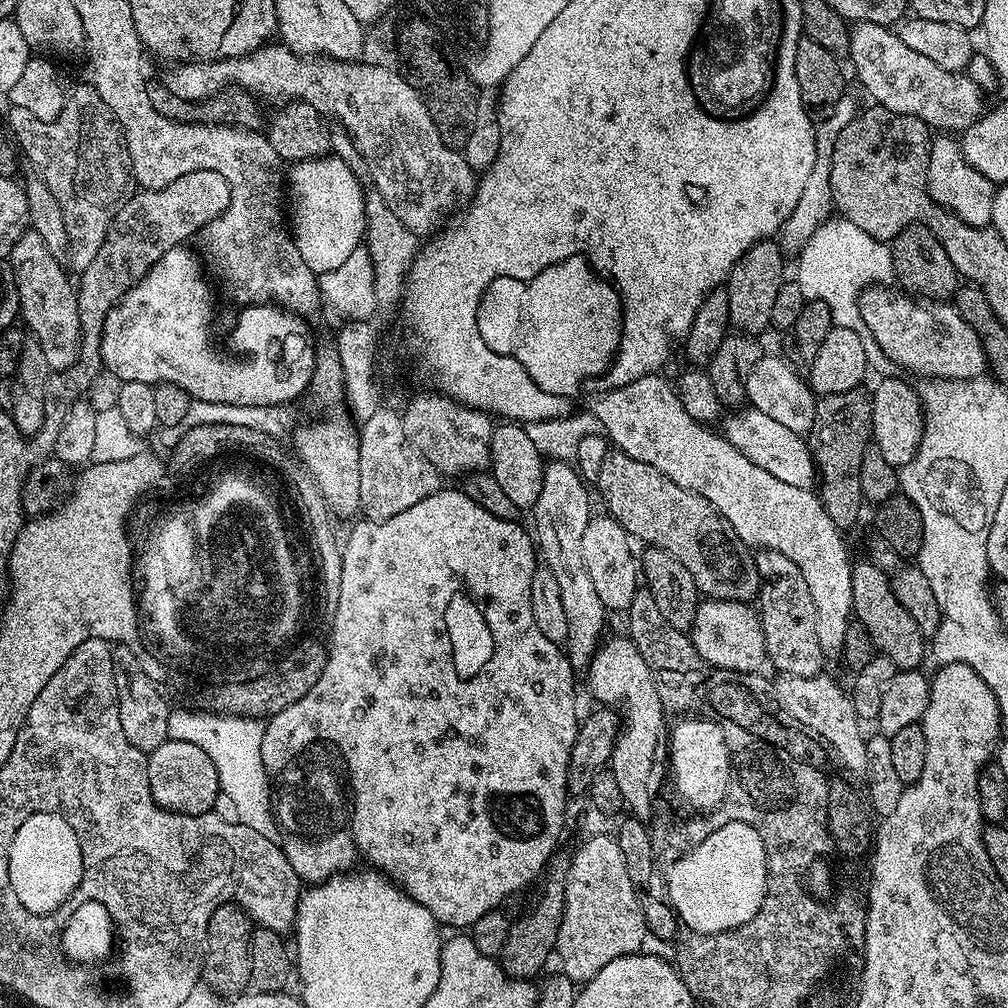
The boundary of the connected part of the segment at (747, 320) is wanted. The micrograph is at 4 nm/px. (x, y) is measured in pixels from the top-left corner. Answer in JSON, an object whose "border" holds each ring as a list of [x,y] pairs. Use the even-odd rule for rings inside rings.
{"border":[[[775,239],[759,240],[728,272],[726,287],[730,302],[730,324],[733,329],[744,334],[761,334],[769,331],[771,315],[774,309],[774,298],[785,282],[784,256],[776,245]]]}

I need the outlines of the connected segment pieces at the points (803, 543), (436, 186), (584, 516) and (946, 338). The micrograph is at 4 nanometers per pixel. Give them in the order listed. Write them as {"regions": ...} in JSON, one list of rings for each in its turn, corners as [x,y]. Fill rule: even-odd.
{"regions":[[[[660,378],[635,380],[621,388],[608,388],[590,408],[593,416],[598,418],[603,435],[613,440],[615,447],[624,455],[634,458],[643,464],[654,466],[666,474],[678,486],[706,498],[732,523],[734,534],[742,538],[742,542],[753,550],[769,548],[778,550],[802,570],[802,578],[806,578],[806,586],[810,586],[810,594],[814,598],[814,606],[818,614],[818,642],[822,646],[825,657],[839,657],[842,653],[842,642],[846,638],[846,630],[853,619],[852,610],[852,565],[853,557],[848,557],[848,548],[844,545],[841,529],[830,522],[830,514],[826,514],[824,503],[815,491],[798,486],[789,486],[774,478],[774,474],[766,474],[762,466],[754,466],[750,458],[724,439],[723,435],[711,432],[711,427],[699,424],[690,414],[686,414],[686,406],[678,398],[675,387]]],[[[269,42],[247,56],[237,56],[235,60],[177,63],[169,67],[172,69],[168,72],[166,83],[177,98],[189,102],[202,102],[224,89],[238,87],[255,94],[261,101],[269,100],[272,106],[303,102],[317,108],[325,118],[333,116],[340,123],[337,125],[352,137],[354,152],[364,159],[372,175],[372,184],[376,187],[373,188],[375,195],[384,199],[384,207],[394,210],[398,222],[402,222],[402,226],[406,226],[406,230],[413,232],[416,237],[431,237],[443,229],[457,209],[471,200],[476,192],[477,173],[455,147],[440,137],[434,118],[429,118],[424,106],[410,89],[408,80],[399,71],[380,64],[360,63],[351,60],[309,62],[291,52],[283,43]]],[[[548,460],[544,465],[542,494],[530,510],[530,516],[536,519],[534,543],[538,549],[543,567],[554,574],[558,581],[558,590],[562,594],[562,607],[566,609],[568,639],[566,655],[573,669],[587,669],[588,662],[602,643],[604,616],[606,609],[594,588],[582,560],[582,534],[590,519],[588,512],[588,492],[580,485],[580,476],[572,469],[573,465],[565,460]]],[[[873,286],[871,288],[865,288],[860,293],[860,313],[864,319],[864,326],[867,335],[871,339],[875,340],[879,348],[884,352],[885,357],[897,360],[900,364],[905,364],[908,368],[913,368],[916,372],[921,372],[921,377],[924,378],[935,378],[937,380],[973,380],[975,376],[985,375],[986,372],[986,361],[984,358],[984,347],[982,342],[978,338],[978,334],[974,334],[974,330],[970,326],[970,322],[966,322],[966,318],[962,318],[962,314],[958,314],[958,310],[948,302],[925,302],[920,298],[913,298],[908,294],[899,294],[895,296],[894,293],[888,289],[888,286]]]]}

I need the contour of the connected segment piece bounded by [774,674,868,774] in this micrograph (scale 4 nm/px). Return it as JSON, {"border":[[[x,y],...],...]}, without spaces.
{"border":[[[828,674],[798,678],[797,676],[777,675],[774,680],[774,691],[780,705],[780,711],[791,718],[800,728],[819,738],[824,744],[832,747],[832,752],[844,763],[848,772],[867,773],[866,746],[867,739],[860,737],[862,721],[854,710],[854,702],[847,691],[844,692],[828,677]]]}

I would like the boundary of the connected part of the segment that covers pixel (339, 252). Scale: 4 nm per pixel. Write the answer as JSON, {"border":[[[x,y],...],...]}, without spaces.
{"border":[[[340,154],[316,156],[313,160],[299,160],[291,165],[286,172],[286,216],[290,221],[292,241],[298,246],[298,254],[310,270],[317,274],[326,270],[335,270],[342,266],[356,248],[361,247],[364,240],[364,229],[368,225],[366,218],[366,191],[360,185],[360,180],[352,176],[352,168]]]}

